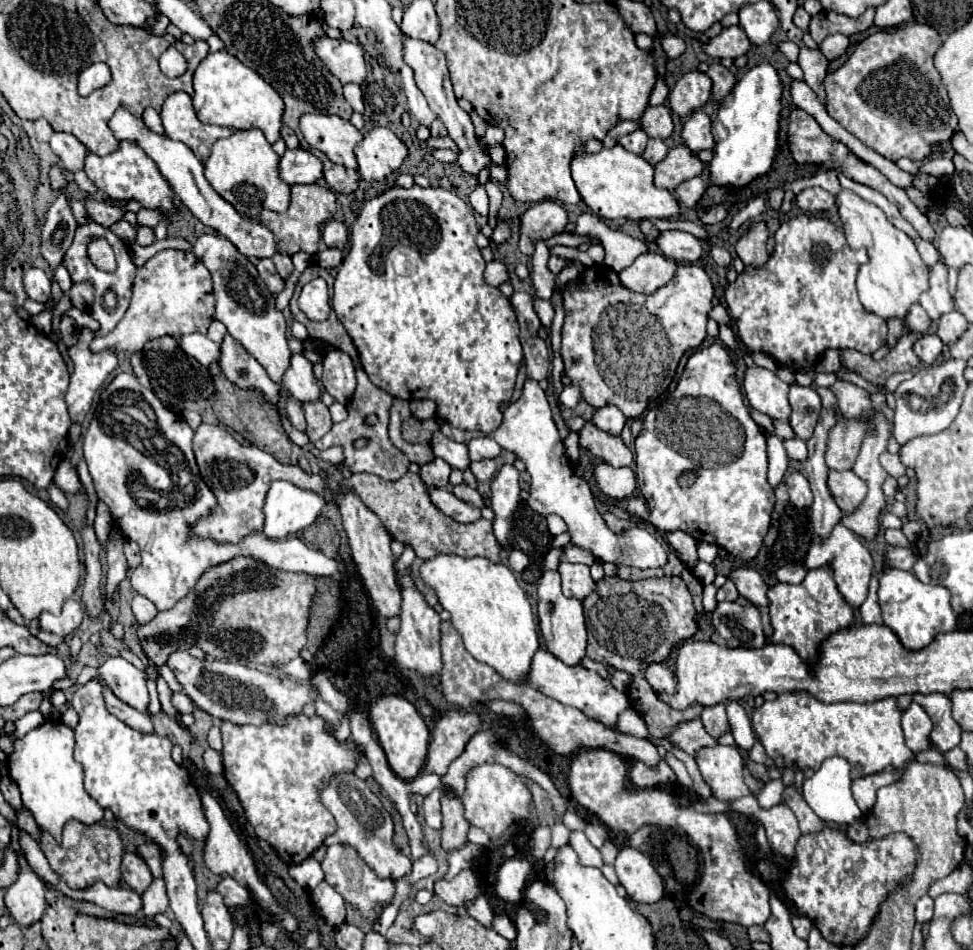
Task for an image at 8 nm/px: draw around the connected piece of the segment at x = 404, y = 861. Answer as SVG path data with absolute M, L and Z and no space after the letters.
M341 774L339 778L329 780L329 786L321 792L321 802L337 820L337 832L325 840L325 844L345 842L357 850L357 854L373 868L373 872L381 878L389 878L397 882L399 878L411 874L411 858L401 854L397 846L393 846L393 820L385 812L381 800L367 788L363 780L355 774Z

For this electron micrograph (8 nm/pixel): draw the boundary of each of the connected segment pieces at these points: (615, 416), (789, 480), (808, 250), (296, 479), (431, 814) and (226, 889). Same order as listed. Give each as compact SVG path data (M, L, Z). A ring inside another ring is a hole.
M603 406L599 410L595 410L595 414L591 416L591 422L599 428L605 430L611 436L619 436L623 426L625 426L625 416L621 414L621 410L617 406Z
M791 472L785 478L785 484L789 488L789 500L797 508L809 508L813 502L813 494L809 488L809 480L801 472Z
M809 214L783 222L775 232L775 254L769 258L767 266L761 270L747 266L745 274L729 284L725 292L725 302L741 340L749 350L761 350L779 366L787 366L793 372L815 368L827 348L853 348L863 354L873 354L887 340L887 324L879 316L865 312L857 296L855 278L859 266L861 262L857 260L857 252L849 248L845 234L835 228L833 222Z
M201 424L193 438L193 450L195 450L195 458L197 458L197 464L199 464L205 484L213 490L213 494L219 500L219 504L211 516L207 516L191 526L191 532L197 536L215 538L219 542L239 542L253 530L261 532L261 528L263 528L261 504L265 502L265 494L267 494L271 482L279 480L279 478L293 482L299 488L313 490L317 494L325 496L327 502L339 504L339 496L337 494L331 496L327 492L321 476L305 474L297 466L281 464L269 452L265 452L257 446L241 446L227 430L223 430L219 426Z
M435 788L429 796L425 796L425 802L423 802L425 822L435 830L441 828L441 804L439 804L439 798L441 798L441 788Z
M223 876L223 880L219 882L219 886L217 886L215 890L225 896L225 904L227 904L227 906L241 906L241 908L243 908L243 906L247 906L249 900L251 900L249 892L247 892L239 882L235 882L235 880L229 878L229 876Z

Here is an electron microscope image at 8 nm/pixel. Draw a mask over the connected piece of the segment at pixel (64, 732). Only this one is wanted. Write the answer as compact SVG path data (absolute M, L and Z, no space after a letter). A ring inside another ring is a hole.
M47 720L43 726L17 738L7 758L9 776L21 790L23 806L33 812L35 822L55 840L61 840L63 824L71 818L83 824L95 824L103 818L103 808L83 788L83 768L73 760L73 746L73 728L59 720Z

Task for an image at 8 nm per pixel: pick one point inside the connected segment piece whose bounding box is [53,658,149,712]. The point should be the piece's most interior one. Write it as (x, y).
(128, 684)

